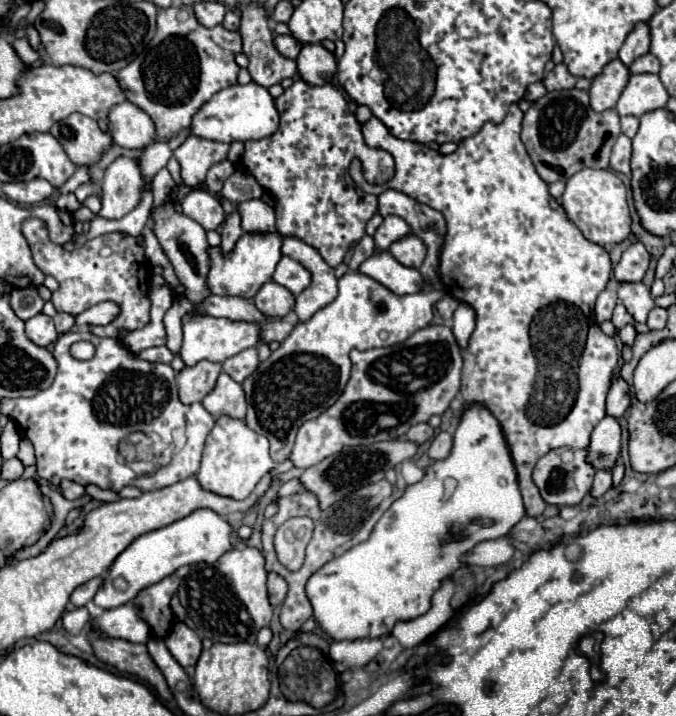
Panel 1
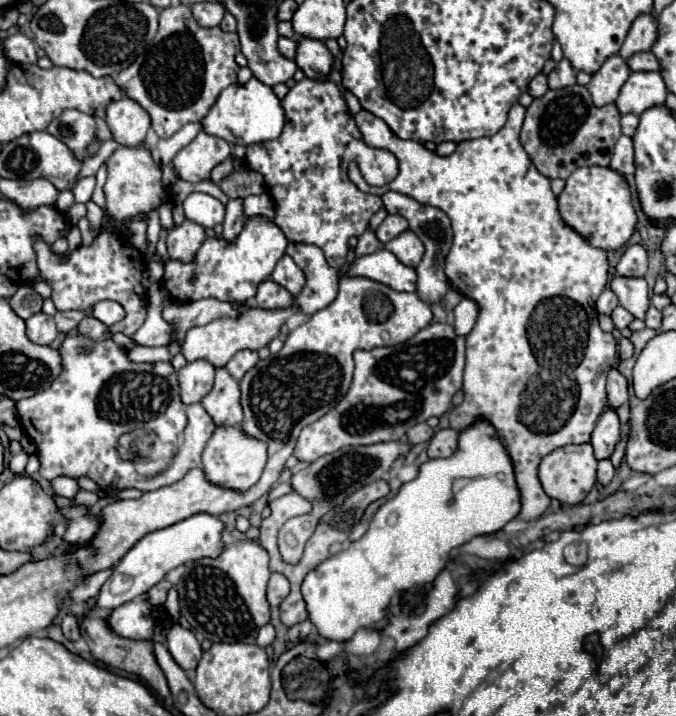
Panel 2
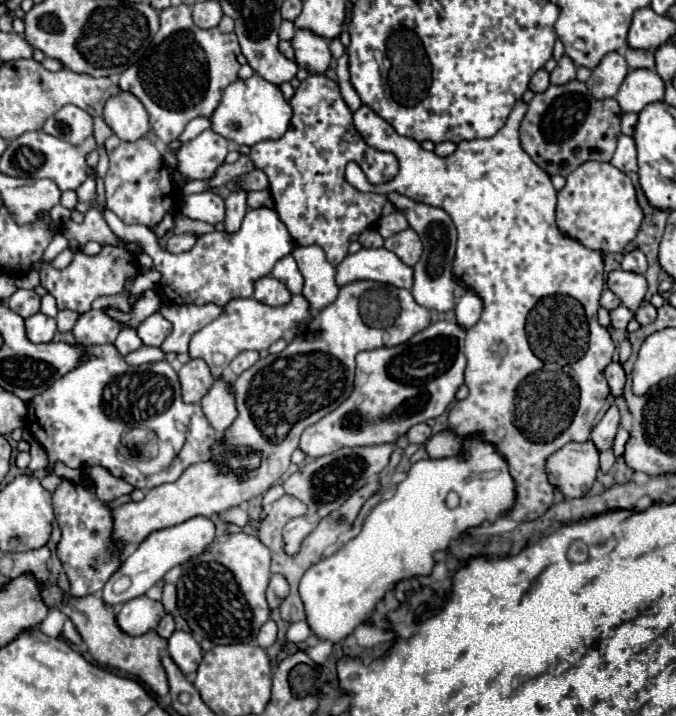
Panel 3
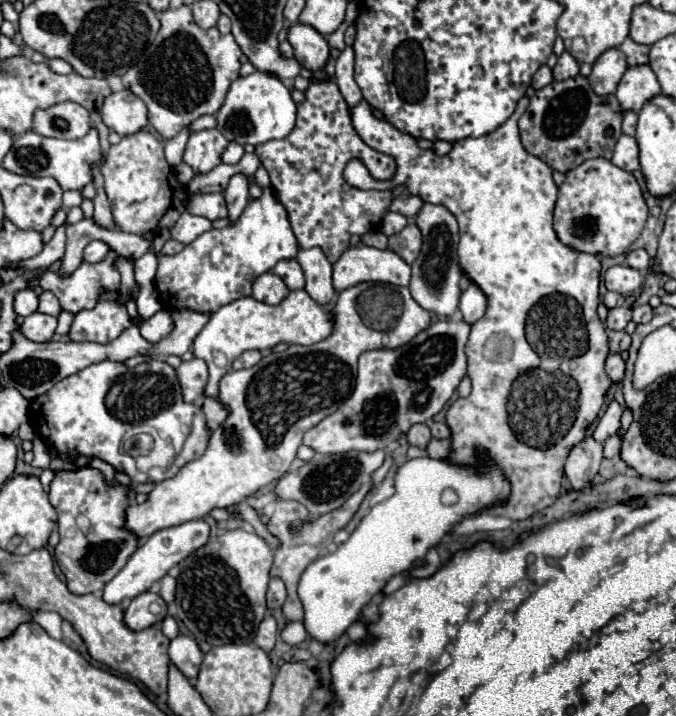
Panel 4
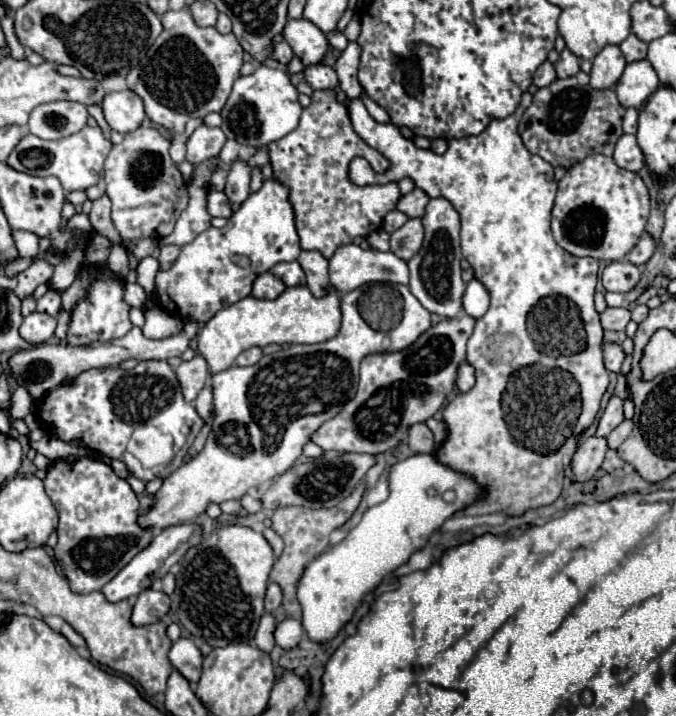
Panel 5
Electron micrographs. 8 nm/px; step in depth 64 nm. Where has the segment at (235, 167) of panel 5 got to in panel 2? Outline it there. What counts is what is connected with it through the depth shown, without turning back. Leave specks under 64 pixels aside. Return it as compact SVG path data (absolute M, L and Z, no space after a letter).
M232 198L226 204L226 218L222 222L222 238L234 240L244 228L244 222L246 222L246 214L242 208L242 198Z

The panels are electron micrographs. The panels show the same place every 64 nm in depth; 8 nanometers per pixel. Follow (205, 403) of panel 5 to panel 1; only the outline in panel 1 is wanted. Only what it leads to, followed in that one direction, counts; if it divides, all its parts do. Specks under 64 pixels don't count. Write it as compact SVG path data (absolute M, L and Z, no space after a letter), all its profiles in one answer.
M188 312L182 318L182 328L184 328L184 342L180 356L186 366L194 366L200 360L210 360L210 362L224 362L230 356L238 354L244 348L256 348L260 344L260 326L256 322L232 322L228 318L212 318L212 316L194 316Z

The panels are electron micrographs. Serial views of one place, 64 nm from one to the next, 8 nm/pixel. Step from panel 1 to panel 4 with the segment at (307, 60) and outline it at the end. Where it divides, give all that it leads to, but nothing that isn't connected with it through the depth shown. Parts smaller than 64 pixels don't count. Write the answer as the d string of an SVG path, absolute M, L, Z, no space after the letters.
M302 22L290 24L288 42L294 48L294 56L302 68L316 72L326 66L326 60L330 56L330 46L316 28Z

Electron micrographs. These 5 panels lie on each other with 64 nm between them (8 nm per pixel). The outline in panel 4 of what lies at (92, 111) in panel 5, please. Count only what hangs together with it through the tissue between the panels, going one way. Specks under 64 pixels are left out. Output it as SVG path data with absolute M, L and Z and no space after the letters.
M98 110L96 112L90 112L90 118L92 118L92 122L94 122L94 126L96 126L96 130L100 132L100 144L102 144L102 152L106 154L106 150L110 148L110 142L108 142L108 126L102 122L102 118L100 118L100 114L98 114Z

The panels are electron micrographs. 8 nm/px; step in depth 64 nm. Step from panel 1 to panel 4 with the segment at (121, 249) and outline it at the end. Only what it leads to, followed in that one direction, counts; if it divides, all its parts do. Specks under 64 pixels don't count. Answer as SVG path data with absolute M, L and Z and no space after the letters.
M110 250L100 264L82 262L80 268L66 280L62 280L56 272L46 270L40 278L40 286L42 290L50 290L58 296L62 310L76 314L82 308L92 308L100 292L118 290L120 274L116 272L114 260L116 252Z

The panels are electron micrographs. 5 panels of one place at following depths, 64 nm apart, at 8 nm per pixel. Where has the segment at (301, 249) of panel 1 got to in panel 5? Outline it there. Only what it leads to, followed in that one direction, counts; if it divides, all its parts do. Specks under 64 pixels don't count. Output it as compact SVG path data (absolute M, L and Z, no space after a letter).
M302 252L298 264L306 274L306 284L314 296L324 296L330 284L328 280L328 260L320 252Z

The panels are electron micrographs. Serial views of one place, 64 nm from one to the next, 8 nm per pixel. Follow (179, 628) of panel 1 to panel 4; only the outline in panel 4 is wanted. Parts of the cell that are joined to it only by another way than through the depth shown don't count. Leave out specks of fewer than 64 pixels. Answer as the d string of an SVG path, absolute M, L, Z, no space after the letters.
M182 634L176 636L170 642L168 656L170 656L172 664L184 674L186 680L198 676L198 670L202 664L202 652L190 636L182 636Z

